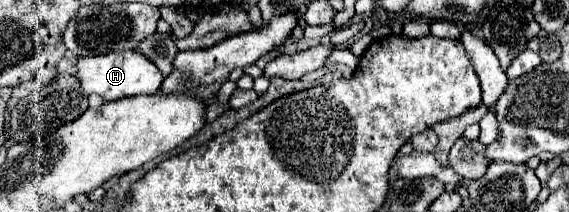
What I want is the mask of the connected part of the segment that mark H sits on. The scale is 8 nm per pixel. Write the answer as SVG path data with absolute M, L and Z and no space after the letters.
M110 52L102 56L88 56L78 60L78 80L86 94L100 94L104 100L120 100L138 94L154 94L164 76L158 66L138 52Z

